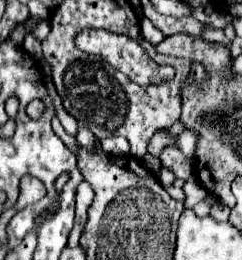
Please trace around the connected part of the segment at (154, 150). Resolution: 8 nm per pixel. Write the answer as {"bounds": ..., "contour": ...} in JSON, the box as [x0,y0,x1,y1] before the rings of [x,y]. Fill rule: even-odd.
{"bounds":[147,131,175,157],"contour":[[[159,131],[157,135],[153,135],[153,139],[149,141],[149,147],[147,147],[147,153],[153,155],[153,157],[161,157],[161,151],[171,145],[175,141],[175,137],[169,137],[165,131]]]}

